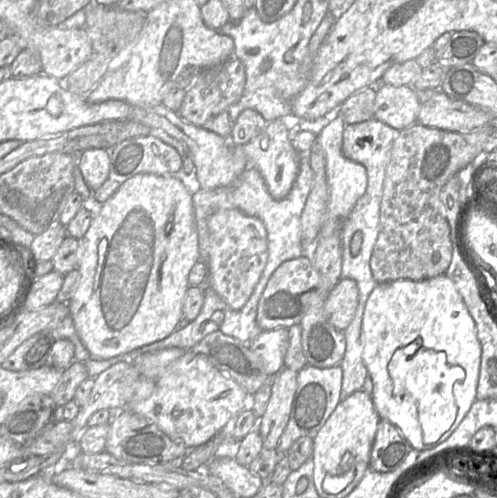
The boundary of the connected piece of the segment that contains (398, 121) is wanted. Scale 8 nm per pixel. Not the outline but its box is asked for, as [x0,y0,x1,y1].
[374,84,420,131]

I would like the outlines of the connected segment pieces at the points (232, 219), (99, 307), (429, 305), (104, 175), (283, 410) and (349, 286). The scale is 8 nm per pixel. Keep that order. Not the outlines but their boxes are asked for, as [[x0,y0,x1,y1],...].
[[206,209,268,310],[68,174,199,359],[362,275,481,450],[77,148,110,192],[258,367,298,449],[324,278,358,331]]

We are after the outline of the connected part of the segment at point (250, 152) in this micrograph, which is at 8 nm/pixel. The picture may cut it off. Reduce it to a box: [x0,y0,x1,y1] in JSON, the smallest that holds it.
[235,119,299,200]

